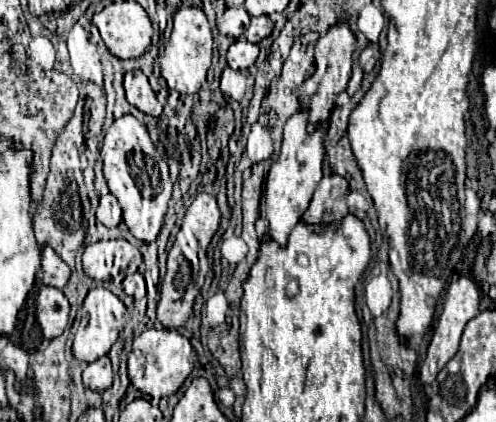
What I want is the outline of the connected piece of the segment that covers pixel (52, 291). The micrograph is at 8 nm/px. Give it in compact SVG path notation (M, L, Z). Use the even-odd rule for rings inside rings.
M41 285L37 295L37 323L45 339L59 337L69 321L69 303L61 289Z

